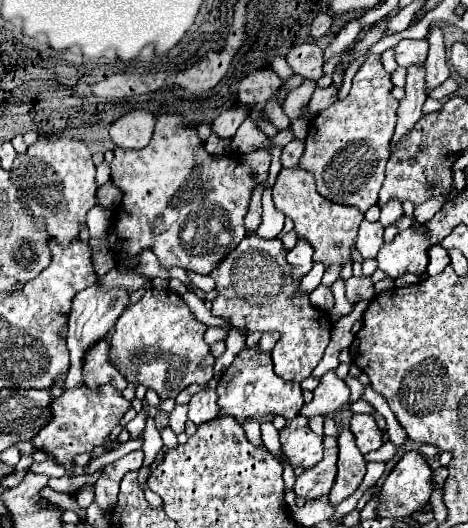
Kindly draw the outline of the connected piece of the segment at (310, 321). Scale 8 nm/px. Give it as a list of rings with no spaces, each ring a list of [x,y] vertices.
[[[230,253],[220,263],[220,267],[210,273],[216,281],[216,289],[220,291],[218,299],[212,305],[212,313],[222,317],[232,327],[240,329],[244,335],[254,333],[254,331],[280,331],[282,337],[276,343],[276,347],[272,349],[274,371],[282,379],[296,381],[296,383],[310,377],[330,343],[332,323],[330,323],[328,313],[312,307],[310,299],[306,295],[292,297],[298,291],[298,283],[292,277],[288,277],[288,285],[284,285],[284,289],[280,289],[280,297],[276,297],[276,301],[268,301],[268,305],[248,305],[248,301],[240,301],[240,297],[236,297],[236,293],[232,293],[232,285],[228,285],[228,273],[232,273],[232,261],[236,261],[236,253]]]

